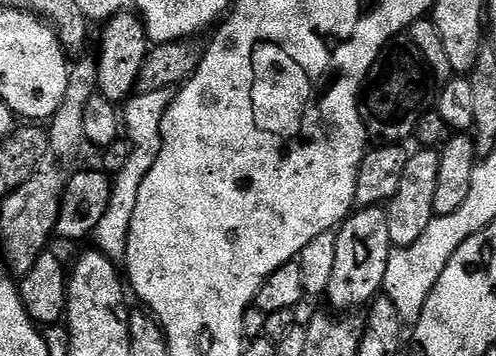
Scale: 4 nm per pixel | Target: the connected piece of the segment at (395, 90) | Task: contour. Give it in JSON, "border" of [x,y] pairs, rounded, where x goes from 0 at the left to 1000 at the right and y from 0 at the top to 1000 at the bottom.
{"border":[[[829,98],[800,101],[742,199],[734,256],[726,261],[726,329],[744,385],[778,404],[806,404],[821,382],[823,390],[837,385],[843,343],[873,301],[881,247],[867,174],[859,174],[851,140],[835,129]]]}

